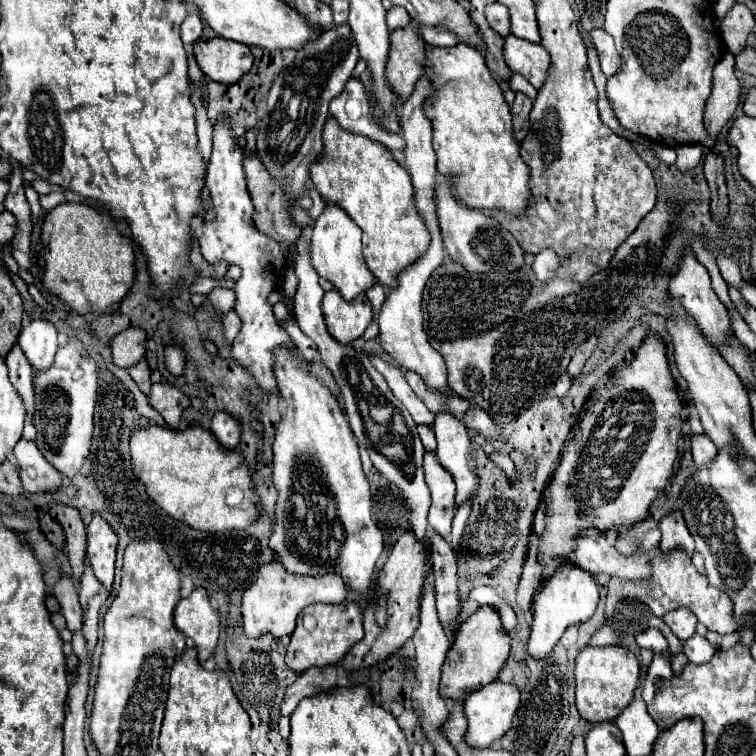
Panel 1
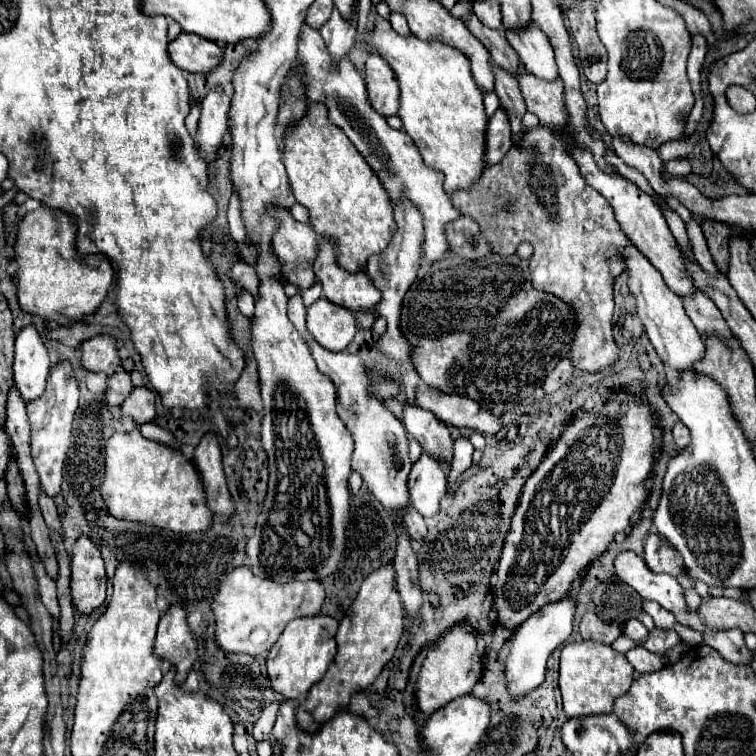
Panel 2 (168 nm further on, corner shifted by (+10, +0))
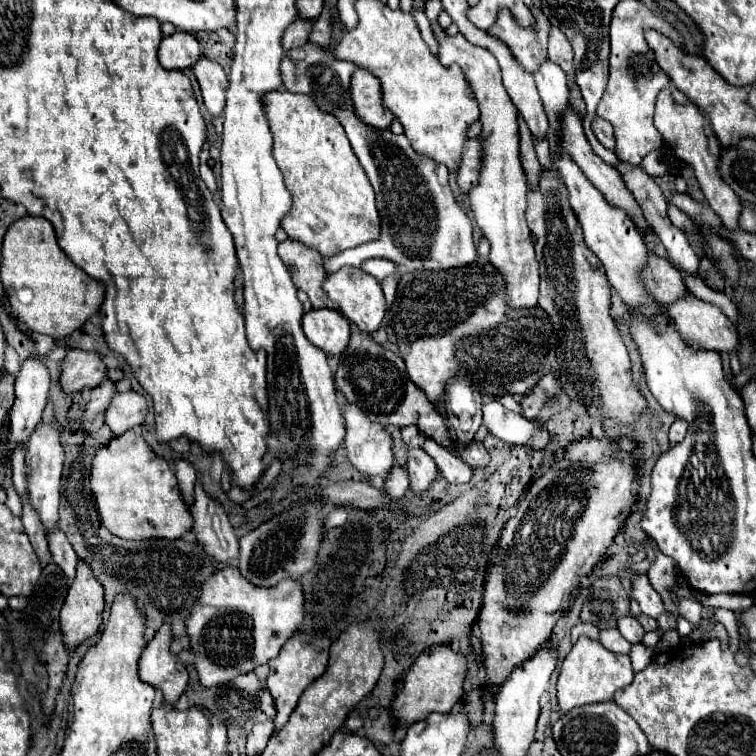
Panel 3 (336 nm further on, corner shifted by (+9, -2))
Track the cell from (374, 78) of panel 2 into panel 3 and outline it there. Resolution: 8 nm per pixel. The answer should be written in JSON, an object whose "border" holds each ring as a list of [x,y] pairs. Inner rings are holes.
{"border":[[[357,69],[351,75],[351,99],[355,115],[365,125],[375,129],[389,129],[395,115],[383,109],[379,81],[375,81],[375,77],[371,77],[371,73],[365,69]]]}

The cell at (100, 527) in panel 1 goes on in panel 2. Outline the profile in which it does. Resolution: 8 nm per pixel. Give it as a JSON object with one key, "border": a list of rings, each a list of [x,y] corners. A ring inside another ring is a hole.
{"border":[[[80,535],[72,549],[72,599],[78,613],[92,613],[106,597],[104,559],[90,537]]]}

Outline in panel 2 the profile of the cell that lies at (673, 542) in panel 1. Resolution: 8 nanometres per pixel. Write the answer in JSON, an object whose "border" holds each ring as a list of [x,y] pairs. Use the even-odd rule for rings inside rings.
{"border":[[[650,533],[646,539],[644,559],[654,573],[668,573],[672,577],[678,577],[680,573],[684,573],[682,555],[664,537],[656,533]]]}

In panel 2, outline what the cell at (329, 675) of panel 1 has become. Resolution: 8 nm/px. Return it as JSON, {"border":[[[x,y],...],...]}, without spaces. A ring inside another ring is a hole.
{"border":[[[272,701],[260,715],[260,719],[256,721],[254,729],[252,729],[252,735],[256,741],[262,741],[262,739],[268,739],[270,737],[270,731],[274,727],[274,721],[276,721],[276,715],[280,711],[280,701]]]}

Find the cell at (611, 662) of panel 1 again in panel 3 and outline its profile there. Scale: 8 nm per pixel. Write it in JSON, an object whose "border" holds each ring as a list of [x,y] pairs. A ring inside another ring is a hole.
{"border":[[[579,637],[573,649],[567,653],[561,665],[561,673],[557,679],[557,701],[563,713],[571,711],[577,705],[589,705],[599,701],[611,701],[617,689],[631,685],[633,681],[633,667],[629,655],[617,655],[607,651],[599,641],[589,637]]]}

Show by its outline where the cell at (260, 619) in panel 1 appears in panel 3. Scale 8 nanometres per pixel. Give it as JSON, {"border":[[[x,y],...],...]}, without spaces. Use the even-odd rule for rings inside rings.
{"border":[[[223,567],[213,573],[201,585],[201,595],[193,605],[189,619],[185,621],[187,635],[191,641],[191,651],[195,655],[193,667],[199,675],[199,683],[203,687],[217,687],[229,683],[241,673],[253,671],[259,665],[265,665],[269,659],[277,657],[283,641],[287,641],[303,623],[303,593],[299,581],[281,581],[275,587],[257,587],[249,581],[243,581],[237,567]]]}

